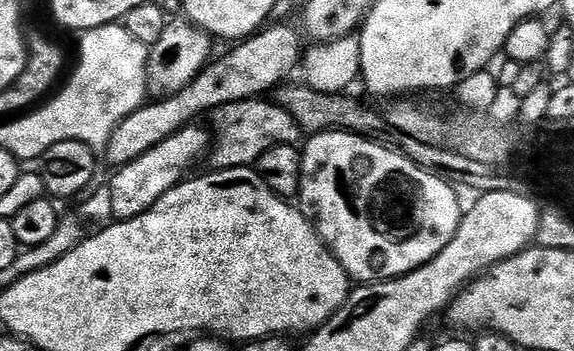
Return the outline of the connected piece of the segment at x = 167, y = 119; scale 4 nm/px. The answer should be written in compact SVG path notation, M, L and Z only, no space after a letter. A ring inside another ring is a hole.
M287 24L271 25L232 45L228 54L220 58L218 55L208 62L207 67L189 85L181 88L181 92L148 101L137 112L123 118L107 141L105 157L112 162L112 167L128 166L133 160L145 156L145 152L169 140L178 130L192 125L202 114L210 115L225 104L247 102L266 95L266 90L274 91L286 79L283 77L294 66L296 69L300 65L301 54L295 51L299 46L299 34L293 27L283 26Z

